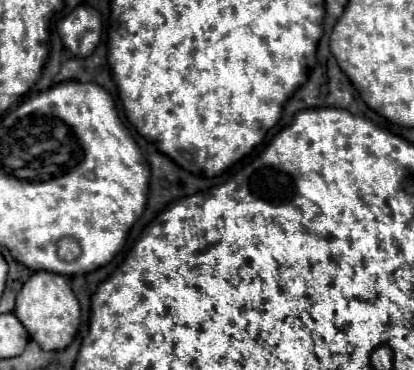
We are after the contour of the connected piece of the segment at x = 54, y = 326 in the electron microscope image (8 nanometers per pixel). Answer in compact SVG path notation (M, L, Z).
M37 271L27 279L27 283L21 287L17 295L17 305L13 313L19 317L29 337L35 343L39 343L43 351L65 349L75 339L75 333L81 323L81 307L75 293L69 287L67 277L47 271Z

